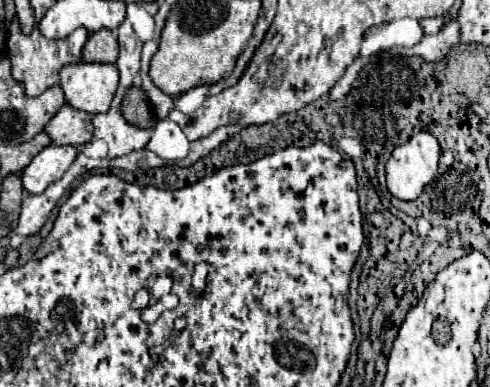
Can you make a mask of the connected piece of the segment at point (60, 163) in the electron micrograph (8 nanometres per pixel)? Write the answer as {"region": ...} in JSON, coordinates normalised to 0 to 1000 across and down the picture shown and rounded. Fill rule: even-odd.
{"region":[[[98,375],[45,437],[45,452],[41,452],[45,483],[61,504],[82,504],[102,473],[118,468],[131,452],[131,442],[147,426],[151,411],[155,411],[151,380]]]}

